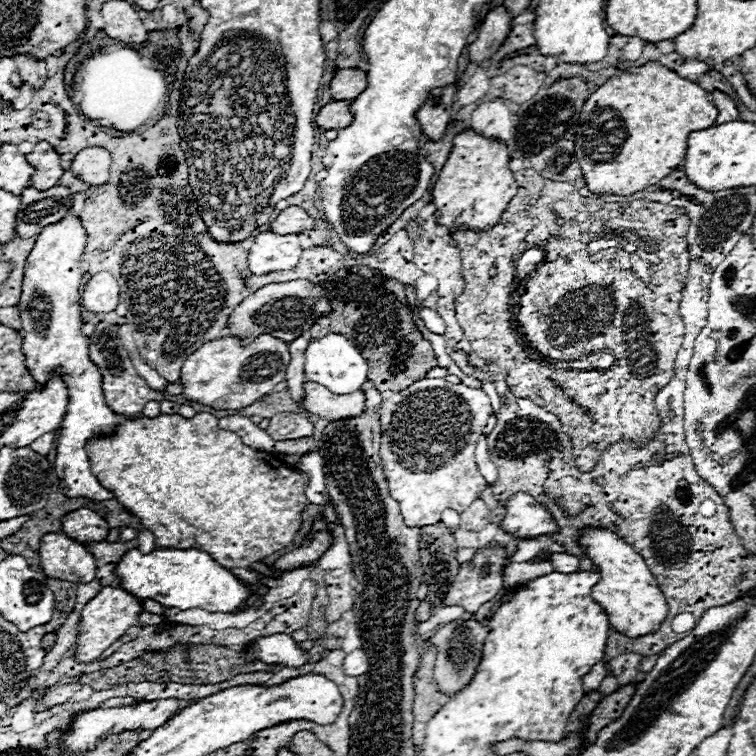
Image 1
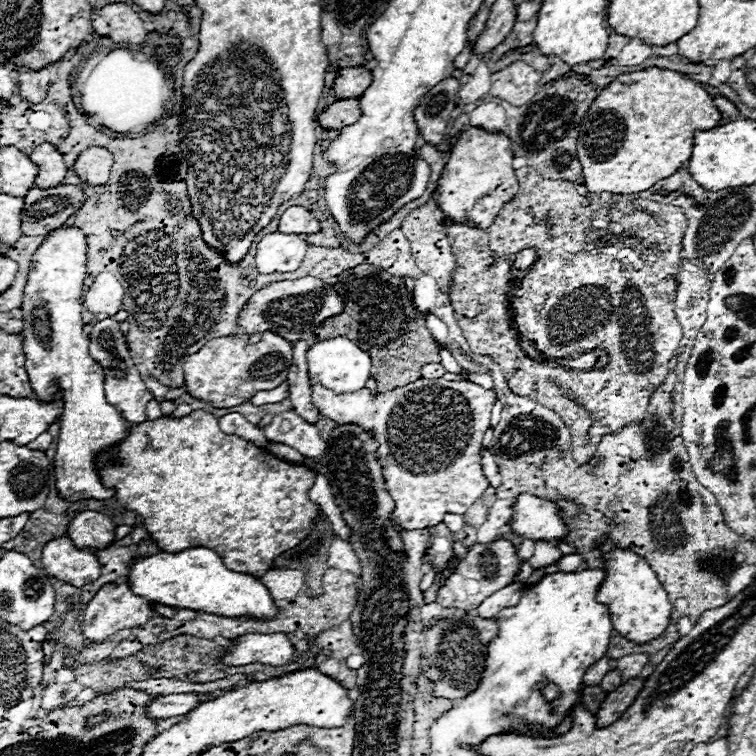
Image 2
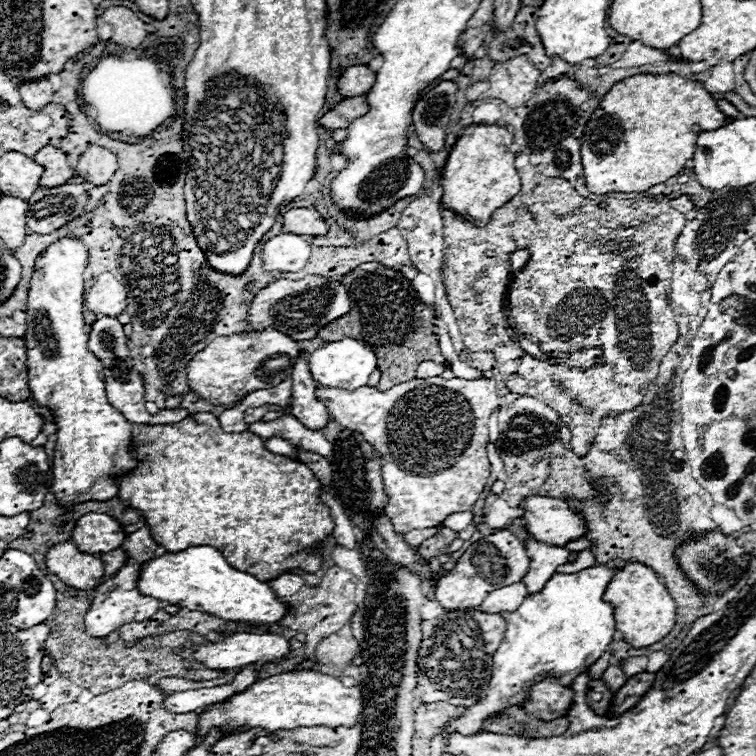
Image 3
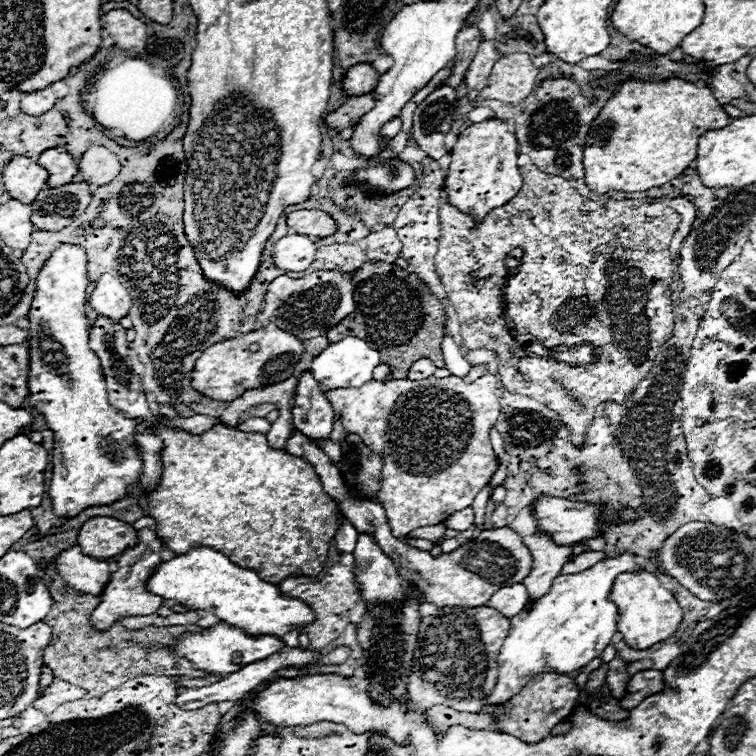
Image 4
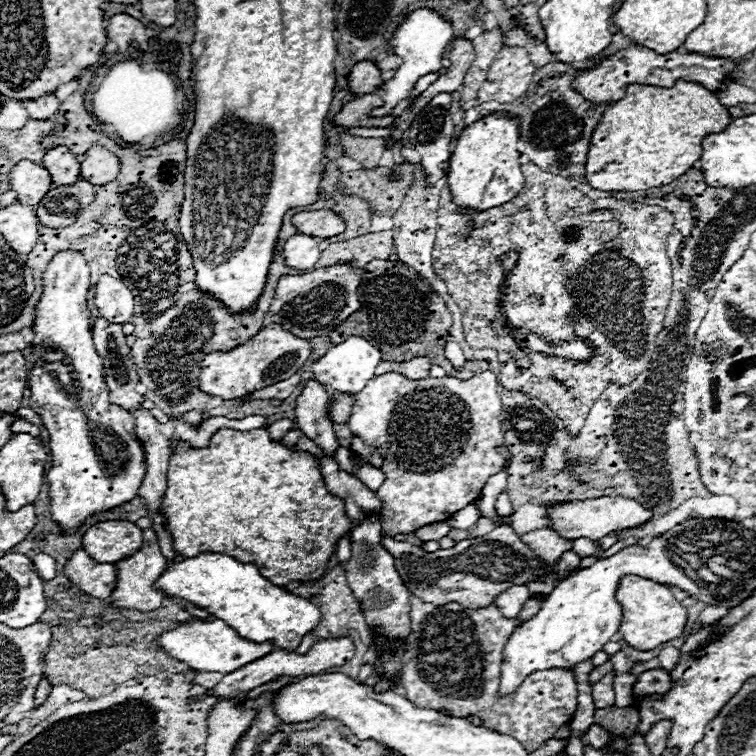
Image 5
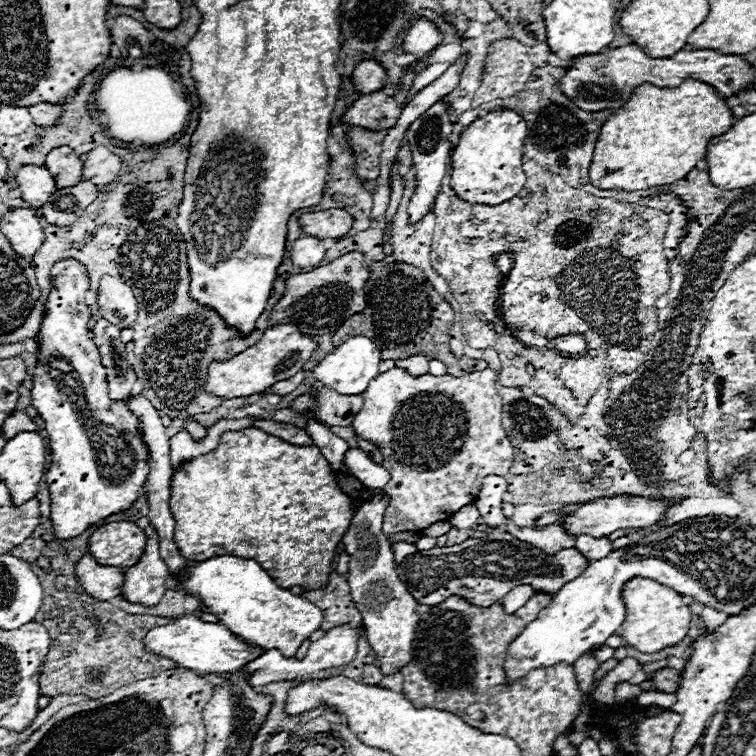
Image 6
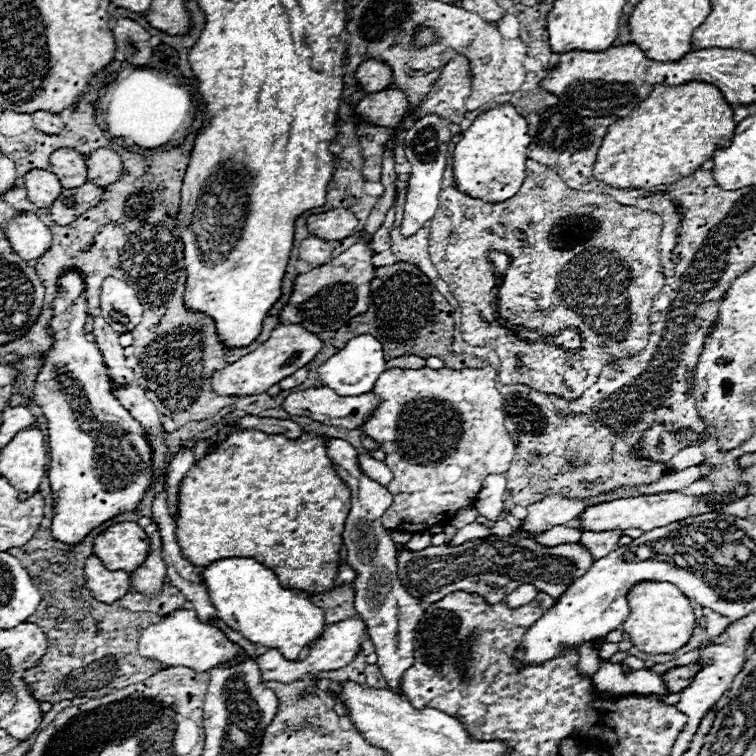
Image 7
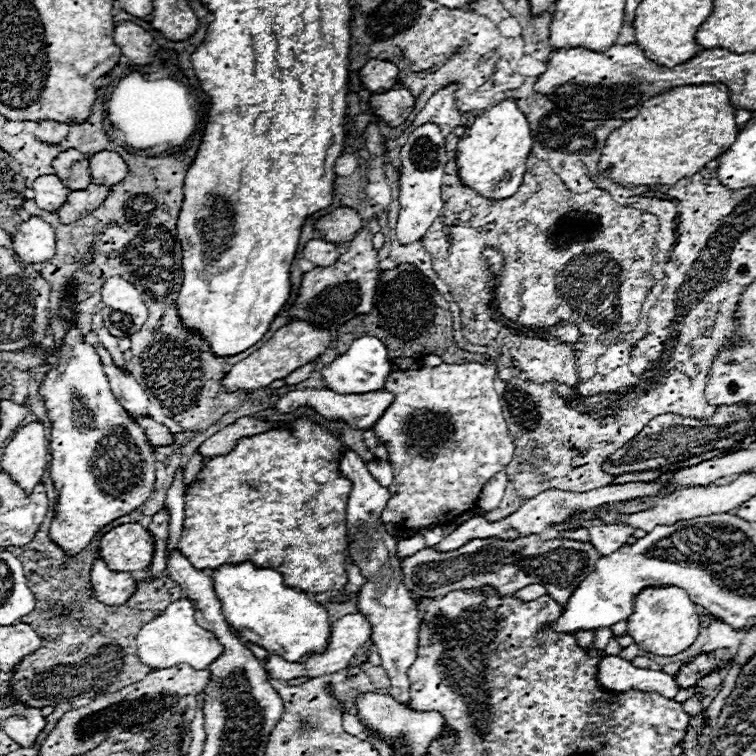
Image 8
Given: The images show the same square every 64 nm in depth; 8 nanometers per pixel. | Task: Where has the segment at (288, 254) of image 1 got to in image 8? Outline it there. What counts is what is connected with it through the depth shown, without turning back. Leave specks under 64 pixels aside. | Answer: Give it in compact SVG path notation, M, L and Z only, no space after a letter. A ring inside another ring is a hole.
M308 240L302 248L302 256L310 260L314 266L330 266L338 260L340 252L332 242L326 240Z

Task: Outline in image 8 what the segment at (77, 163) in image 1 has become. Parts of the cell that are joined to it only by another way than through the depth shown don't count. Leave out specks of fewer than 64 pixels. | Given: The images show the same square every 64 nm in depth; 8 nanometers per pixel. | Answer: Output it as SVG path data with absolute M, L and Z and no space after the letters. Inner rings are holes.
M96 152L88 158L90 162L90 176L94 184L108 184L114 186L126 176L126 164L116 152Z

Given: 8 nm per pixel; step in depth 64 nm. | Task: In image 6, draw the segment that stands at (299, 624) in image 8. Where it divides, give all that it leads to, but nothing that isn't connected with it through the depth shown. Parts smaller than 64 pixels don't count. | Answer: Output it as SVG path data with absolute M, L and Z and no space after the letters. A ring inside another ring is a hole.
M212 556L208 560L190 562L184 576L176 580L176 588L198 598L212 614L250 644L262 648L278 648L284 656L296 656L300 644L320 628L322 612L302 596L280 588L256 560L236 556Z

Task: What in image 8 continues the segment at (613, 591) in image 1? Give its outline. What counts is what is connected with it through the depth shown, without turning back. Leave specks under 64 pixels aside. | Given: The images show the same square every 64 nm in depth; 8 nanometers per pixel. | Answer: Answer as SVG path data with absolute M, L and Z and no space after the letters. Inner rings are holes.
M664 586L664 588L644 588L634 600L634 612L628 618L626 634L634 638L640 650L654 656L674 656L684 652L694 644L700 630L698 606L688 598L682 588Z

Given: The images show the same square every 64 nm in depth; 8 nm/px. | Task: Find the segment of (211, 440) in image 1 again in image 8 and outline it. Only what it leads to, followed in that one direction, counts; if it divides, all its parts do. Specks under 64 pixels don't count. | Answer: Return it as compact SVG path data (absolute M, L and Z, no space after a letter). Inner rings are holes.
M300 416L296 422L292 422L292 434L288 428L276 428L270 432L262 432L256 436L248 436L248 438L240 438L236 442L236 448L224 456L214 456L208 458L200 470L200 474L196 476L196 480L186 488L186 498L184 498L184 510L186 510L186 520L182 526L182 538L178 542L178 550L200 570L204 568L218 568L220 564L240 564L244 560L252 560L256 566L260 568L272 568L276 572L282 574L284 584L292 584L294 588L300 588L304 592L338 592L346 586L346 572L344 572L344 560L346 560L346 506L348 506L348 494L352 490L352 482L348 478L344 478L338 472L338 458L340 458L340 450L342 450L342 440L336 438L334 434L322 430L316 422L312 422L308 416ZM322 468L330 470L330 480L326 484L314 482L314 474Z

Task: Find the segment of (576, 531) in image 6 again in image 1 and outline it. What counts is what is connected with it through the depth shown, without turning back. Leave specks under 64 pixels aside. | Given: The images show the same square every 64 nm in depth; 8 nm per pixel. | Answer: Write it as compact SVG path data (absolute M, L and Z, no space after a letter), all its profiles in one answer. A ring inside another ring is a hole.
M524 492L514 494L504 508L506 514L500 522L500 528L514 534L516 538L544 536L556 532L556 524L552 522L546 508Z

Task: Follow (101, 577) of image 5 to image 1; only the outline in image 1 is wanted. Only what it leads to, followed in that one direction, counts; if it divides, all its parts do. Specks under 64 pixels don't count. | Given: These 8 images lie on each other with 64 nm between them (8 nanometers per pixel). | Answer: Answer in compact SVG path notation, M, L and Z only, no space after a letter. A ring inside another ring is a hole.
M44 534L40 538L40 564L46 576L68 580L68 582L88 582L96 578L94 556L86 548L64 534Z

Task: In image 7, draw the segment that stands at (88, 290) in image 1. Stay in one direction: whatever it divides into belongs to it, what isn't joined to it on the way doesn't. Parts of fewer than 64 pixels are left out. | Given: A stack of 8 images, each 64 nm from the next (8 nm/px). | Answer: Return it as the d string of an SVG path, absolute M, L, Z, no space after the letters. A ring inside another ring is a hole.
M114 276L104 278L100 286L100 310L104 320L120 334L132 332L142 320L142 304L136 290Z

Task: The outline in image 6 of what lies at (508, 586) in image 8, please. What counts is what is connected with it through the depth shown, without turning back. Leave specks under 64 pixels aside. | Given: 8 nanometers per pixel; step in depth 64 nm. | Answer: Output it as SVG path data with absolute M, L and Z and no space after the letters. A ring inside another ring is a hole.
M498 528L494 532L482 536L482 538L468 538L460 544L444 546L444 548L436 546L428 552L418 550L414 544L398 542L398 544L392 544L392 552L396 556L396 566L398 566L396 572L400 572L400 580L404 580L404 586L408 588L408 592L412 592L412 596L416 596L416 600L420 604L430 604L430 606L444 602L448 596L460 596L460 598L468 600L470 604L486 608L486 606L492 606L494 602L498 602L500 598L504 598L514 586L534 584L538 580L540 582L544 580L544 586L536 586L536 588L540 588L540 590L544 588L544 592L554 594L568 580L580 576L580 572L584 572L584 568L588 566L588 558L582 556L576 548L566 548L566 550L560 550L556 556L548 556L548 554L540 552L538 548L530 546L528 542L520 542L510 532L500 532Z

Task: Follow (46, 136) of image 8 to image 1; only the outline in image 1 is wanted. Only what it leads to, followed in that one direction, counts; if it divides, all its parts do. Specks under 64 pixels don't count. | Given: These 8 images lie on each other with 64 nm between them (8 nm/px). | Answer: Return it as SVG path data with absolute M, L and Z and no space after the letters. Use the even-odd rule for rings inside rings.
M14 54L12 58L18 64L18 72L24 82L30 82L32 88L40 88L44 84L48 76L44 60L36 60L30 54Z

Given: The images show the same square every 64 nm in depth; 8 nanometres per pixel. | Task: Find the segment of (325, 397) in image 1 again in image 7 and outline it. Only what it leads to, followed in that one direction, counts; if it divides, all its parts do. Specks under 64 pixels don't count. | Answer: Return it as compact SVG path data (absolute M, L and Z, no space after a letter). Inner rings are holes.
M486 366L486 368L464 368L464 370L448 370L448 368L442 368L442 370L430 370L430 368L400 370L400 368L392 368L388 372L384 372L384 376L380 376L380 380L376 380L376 388L372 392L376 396L380 396L380 406L368 416L368 420L360 426L360 430L364 436L368 436L380 444L380 448L386 452L384 464L388 464L394 474L392 482L388 484L388 492L392 492L394 500L392 500L392 506L382 516L384 528L416 534L416 532L432 528L432 524L442 524L444 520L452 518L460 508L466 508L476 502L476 496L482 488L482 482L488 474L504 474L510 468L510 462L514 456L514 440L508 436L508 432L504 428L507 414L504 410L504 400L500 392L496 390L496 378L498 378L498 372L492 366Z

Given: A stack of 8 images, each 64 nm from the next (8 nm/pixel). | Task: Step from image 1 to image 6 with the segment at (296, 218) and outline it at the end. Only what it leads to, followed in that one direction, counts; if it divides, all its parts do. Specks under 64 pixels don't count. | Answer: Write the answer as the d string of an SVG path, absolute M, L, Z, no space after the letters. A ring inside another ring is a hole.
M338 208L310 212L310 214L302 214L298 218L298 224L302 226L302 230L320 240L344 236L352 228L352 222L354 222L352 216Z

